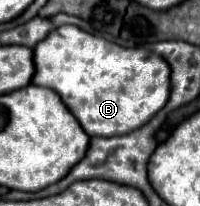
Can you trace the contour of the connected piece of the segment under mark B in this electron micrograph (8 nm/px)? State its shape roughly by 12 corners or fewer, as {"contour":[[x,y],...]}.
{"contour":[[74,25],[34,47],[34,85],[84,131],[122,135],[170,97],[164,57]]}

